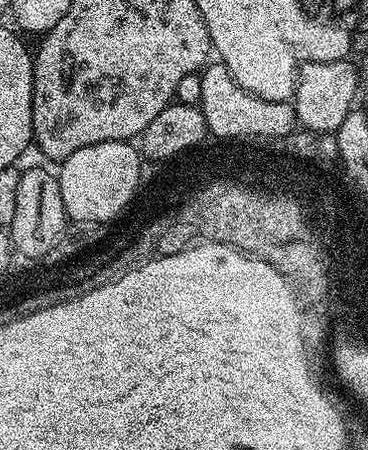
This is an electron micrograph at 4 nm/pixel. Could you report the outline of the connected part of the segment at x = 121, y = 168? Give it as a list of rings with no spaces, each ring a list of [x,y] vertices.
[[[132,141],[100,142],[71,156],[60,159],[57,183],[63,192],[65,217],[73,224],[106,223],[119,219],[121,213],[138,197],[141,180],[142,155]]]

